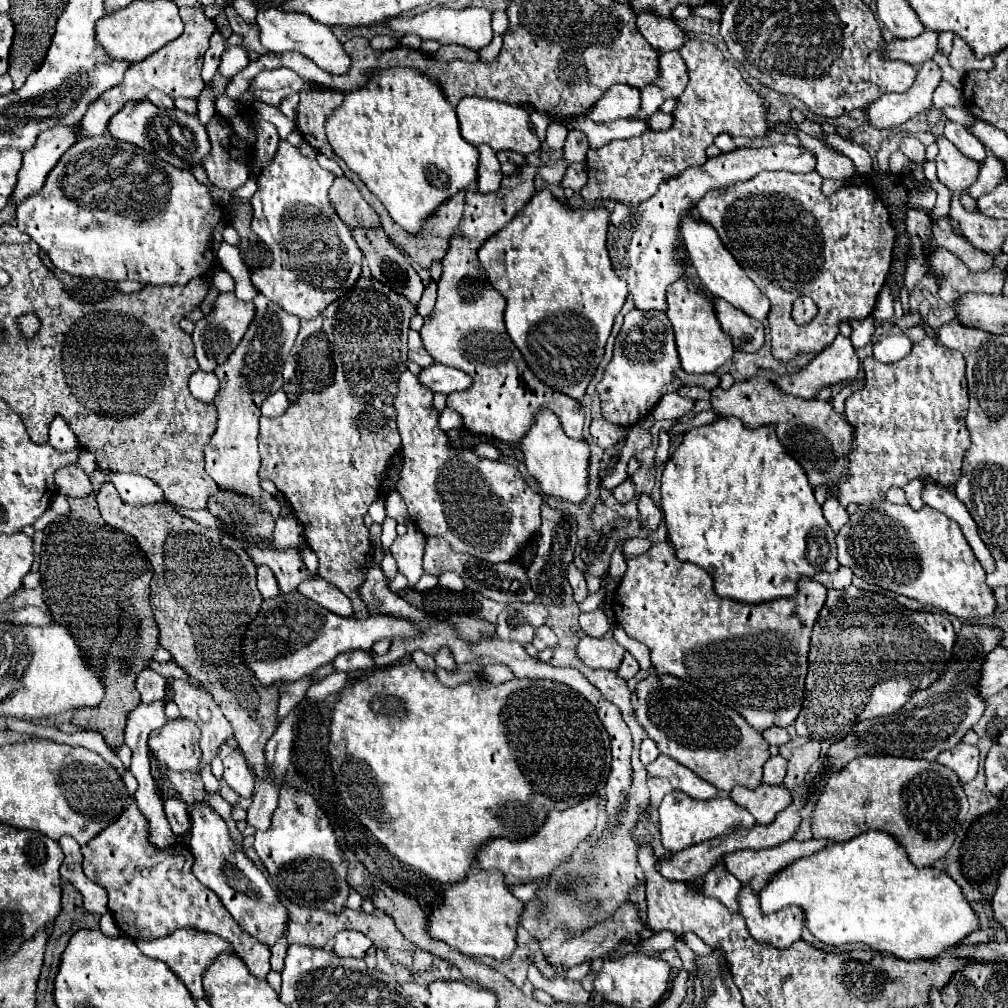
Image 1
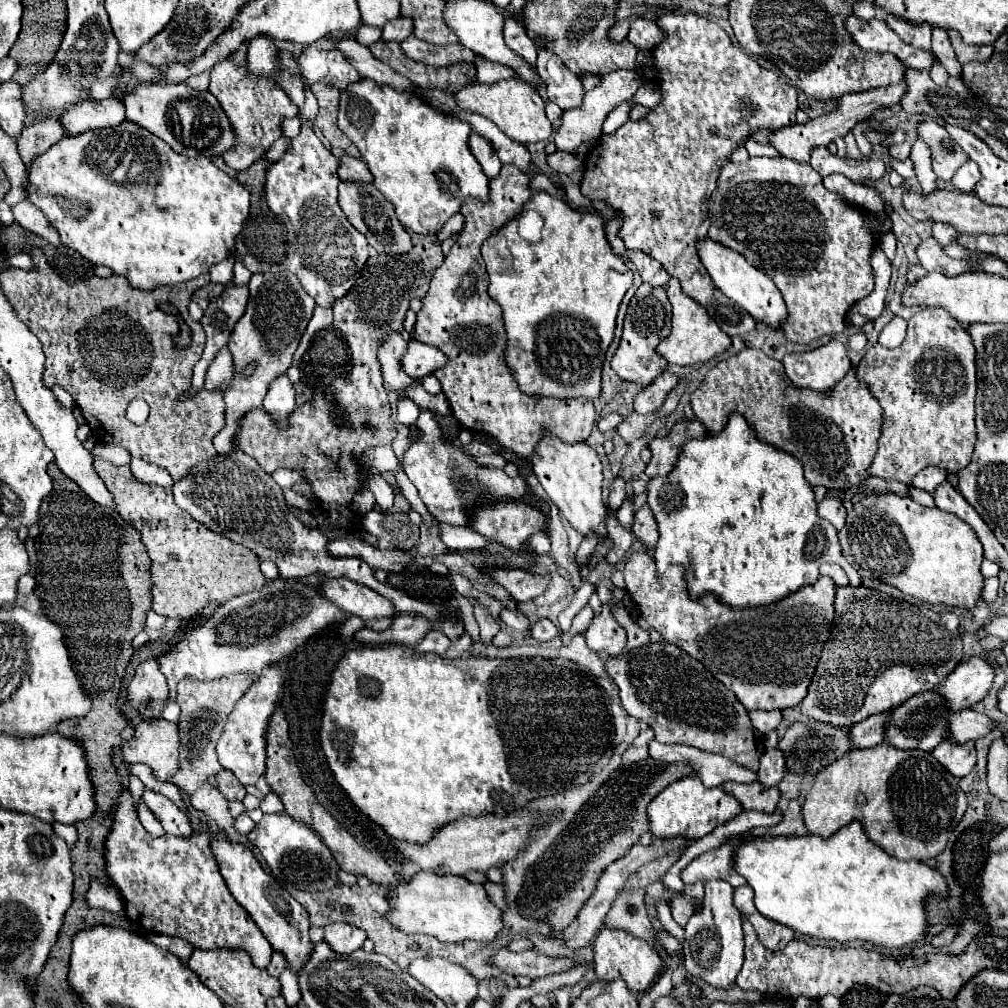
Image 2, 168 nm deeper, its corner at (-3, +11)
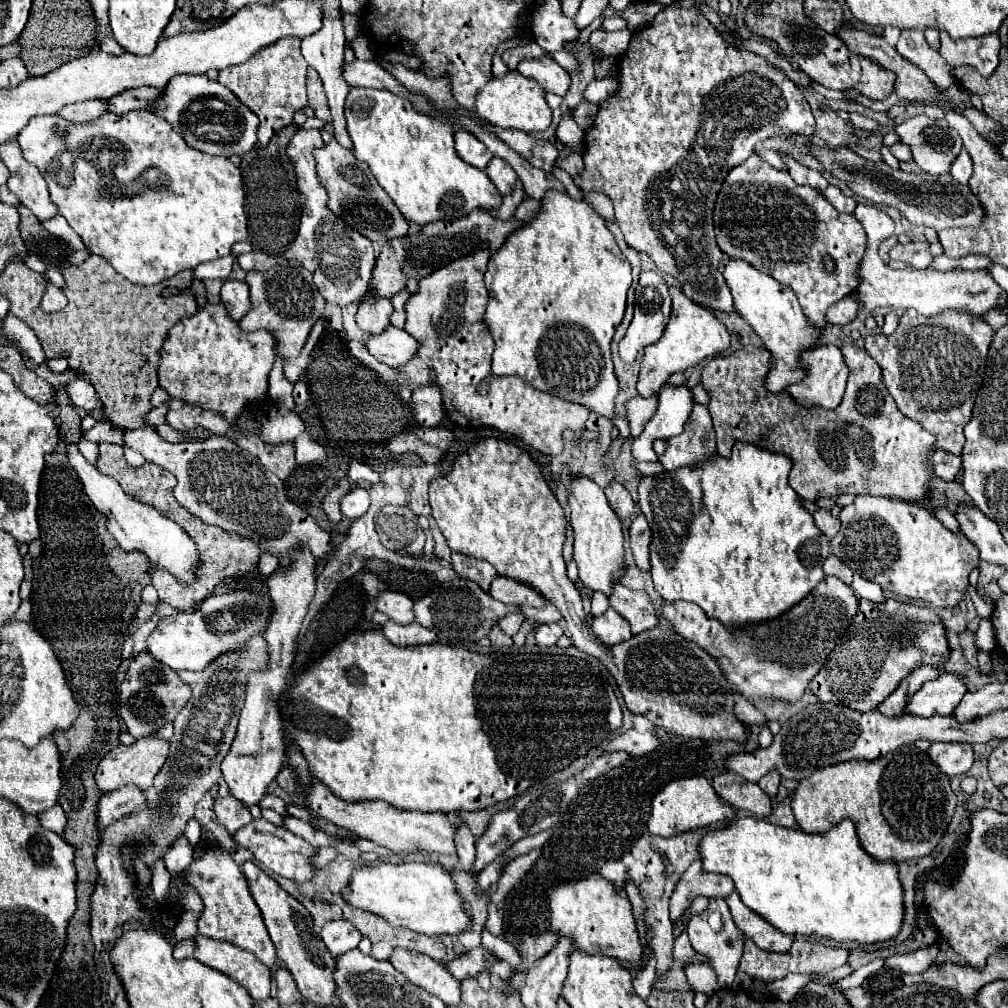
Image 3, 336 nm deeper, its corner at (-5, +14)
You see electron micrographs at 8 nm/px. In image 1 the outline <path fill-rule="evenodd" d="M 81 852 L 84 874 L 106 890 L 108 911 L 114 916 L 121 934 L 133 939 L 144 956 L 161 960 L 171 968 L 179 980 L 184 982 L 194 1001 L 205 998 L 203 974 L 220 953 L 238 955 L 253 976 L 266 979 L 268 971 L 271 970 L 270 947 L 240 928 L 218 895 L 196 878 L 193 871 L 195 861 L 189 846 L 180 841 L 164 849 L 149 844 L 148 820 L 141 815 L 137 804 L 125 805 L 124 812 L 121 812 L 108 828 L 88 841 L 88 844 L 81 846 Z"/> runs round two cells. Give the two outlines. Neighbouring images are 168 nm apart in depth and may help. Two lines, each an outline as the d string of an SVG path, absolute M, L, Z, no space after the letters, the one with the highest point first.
M137 804L125 805L124 812L117 816L108 828L100 832L88 844L81 846L83 854L83 871L92 882L96 882L106 890L108 894L107 908L114 916L116 926L120 928L122 935L135 940L155 940L164 938L171 932L182 928L193 928L197 932L221 936L226 943L233 946L235 955L244 960L253 976L266 979L271 970L271 950L266 944L245 932L218 895L204 884L201 884L193 871L194 857L190 847L178 841L169 848L156 848L149 844L149 825L145 816L141 815Z
M182 928L171 932L164 938L155 940L135 940L134 944L140 949L140 952L148 958L161 960L175 972L179 980L184 982L184 986L190 991L192 999L200 1000L205 998L205 991L203 987L203 974L212 965L212 962L220 953L228 953L235 955L232 945L226 943L221 936L212 934L205 934L197 932L193 928Z

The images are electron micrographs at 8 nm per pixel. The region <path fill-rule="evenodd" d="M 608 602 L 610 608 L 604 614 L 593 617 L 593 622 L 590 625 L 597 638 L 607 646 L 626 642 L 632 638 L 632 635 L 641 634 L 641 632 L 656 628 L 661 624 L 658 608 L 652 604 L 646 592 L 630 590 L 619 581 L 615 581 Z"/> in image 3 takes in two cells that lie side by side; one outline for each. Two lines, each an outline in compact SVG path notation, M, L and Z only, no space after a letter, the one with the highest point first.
M615 581L608 602L613 610L629 622L632 635L641 634L661 624L658 608L652 604L646 592L630 590Z
M611 607L604 614L593 617L590 628L607 646L626 642L632 638L629 622Z

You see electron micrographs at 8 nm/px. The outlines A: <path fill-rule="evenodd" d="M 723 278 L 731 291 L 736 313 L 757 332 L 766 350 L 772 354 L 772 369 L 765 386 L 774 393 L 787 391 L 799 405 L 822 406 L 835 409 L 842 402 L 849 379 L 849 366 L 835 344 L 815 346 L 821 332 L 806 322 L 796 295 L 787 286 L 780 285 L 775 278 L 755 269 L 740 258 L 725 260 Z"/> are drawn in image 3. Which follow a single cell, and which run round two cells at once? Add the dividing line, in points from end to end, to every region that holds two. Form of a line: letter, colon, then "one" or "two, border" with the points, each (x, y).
A: two, border (814, 346), (806, 349), (799, 356), (805, 372), (804, 376), (793, 382), (786, 390)

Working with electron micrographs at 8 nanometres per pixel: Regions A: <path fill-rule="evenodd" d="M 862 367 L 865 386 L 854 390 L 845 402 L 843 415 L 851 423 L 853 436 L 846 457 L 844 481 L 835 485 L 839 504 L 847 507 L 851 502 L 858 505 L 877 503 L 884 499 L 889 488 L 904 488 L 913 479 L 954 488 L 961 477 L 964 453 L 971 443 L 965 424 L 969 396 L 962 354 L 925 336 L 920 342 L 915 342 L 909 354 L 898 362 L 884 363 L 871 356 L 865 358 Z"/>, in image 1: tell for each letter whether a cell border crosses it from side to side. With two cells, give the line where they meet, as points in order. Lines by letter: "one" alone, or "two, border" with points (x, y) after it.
A: one

